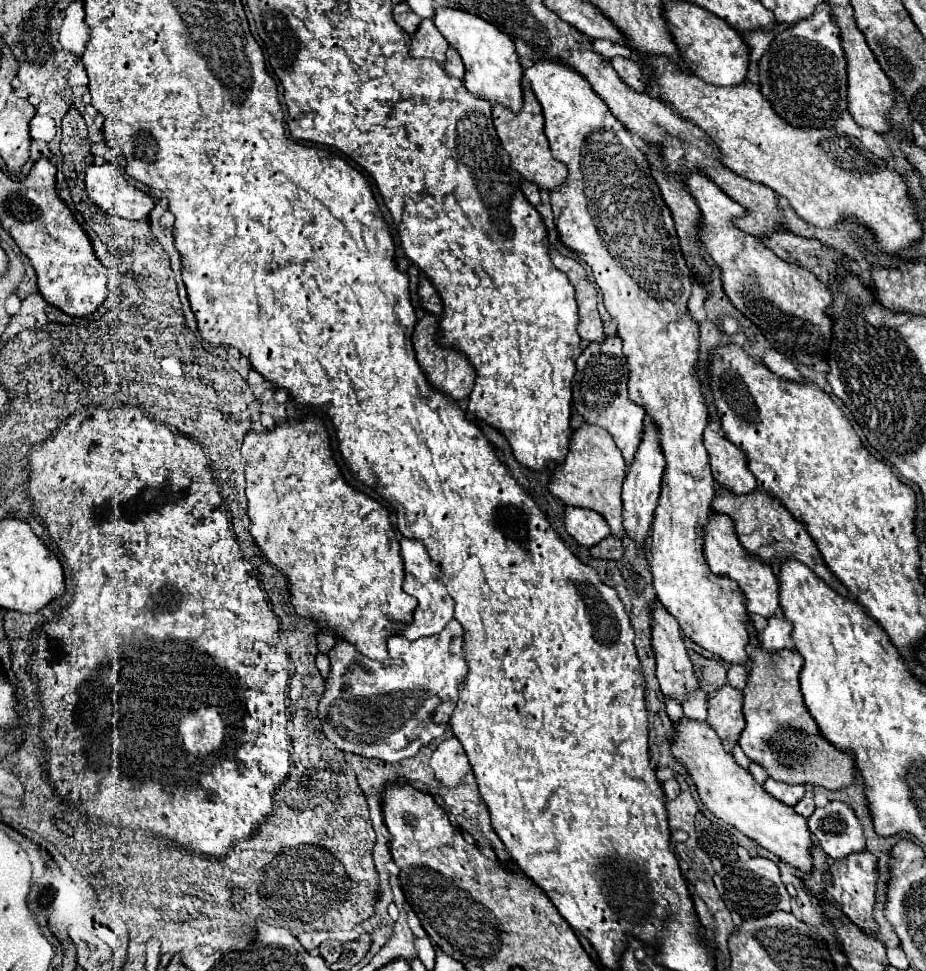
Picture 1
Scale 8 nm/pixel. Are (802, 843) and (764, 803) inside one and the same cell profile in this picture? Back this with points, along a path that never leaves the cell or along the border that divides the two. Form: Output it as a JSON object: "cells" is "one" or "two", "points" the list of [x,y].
{"cells":"one","points":[[779,828]]}

